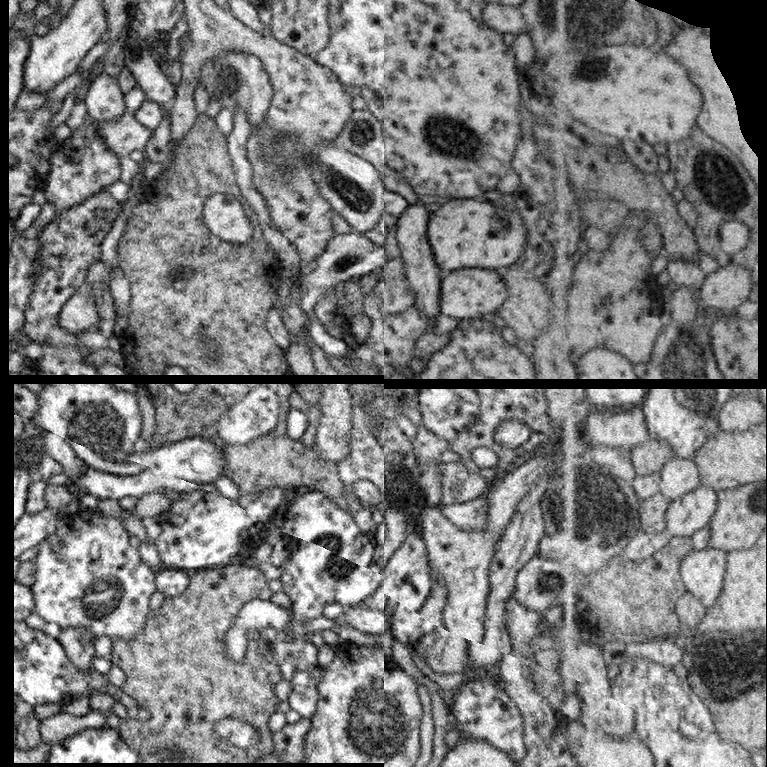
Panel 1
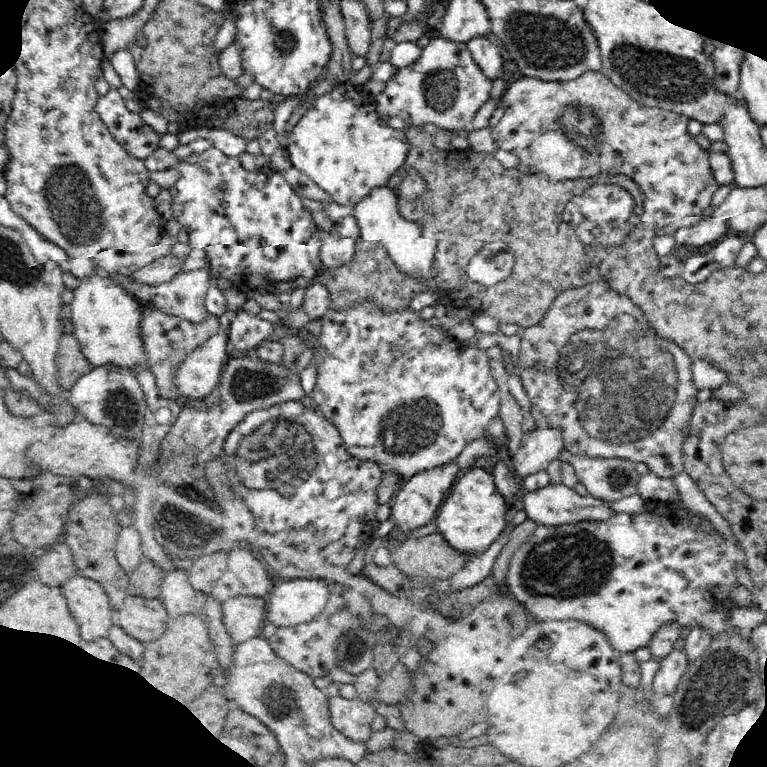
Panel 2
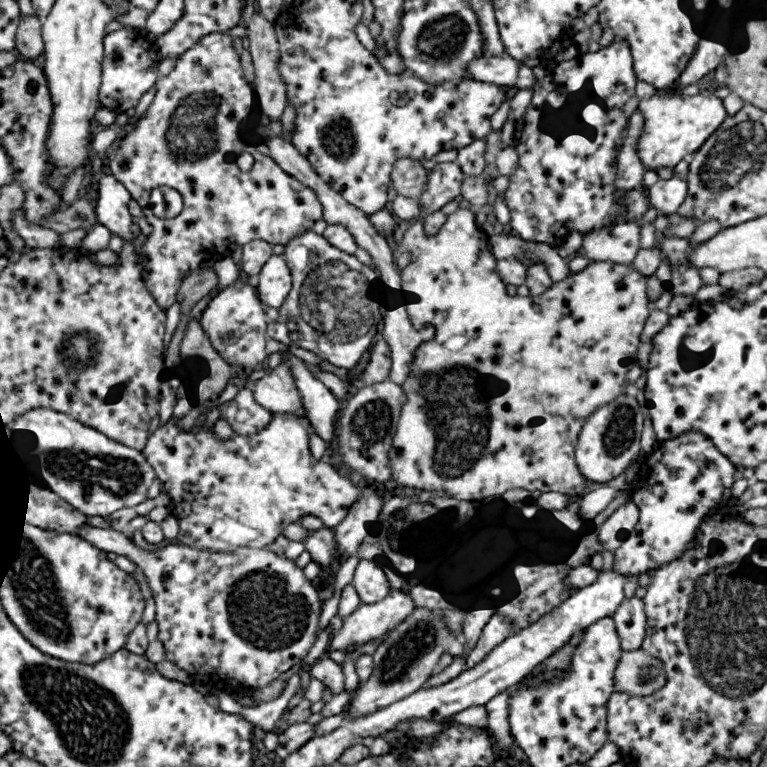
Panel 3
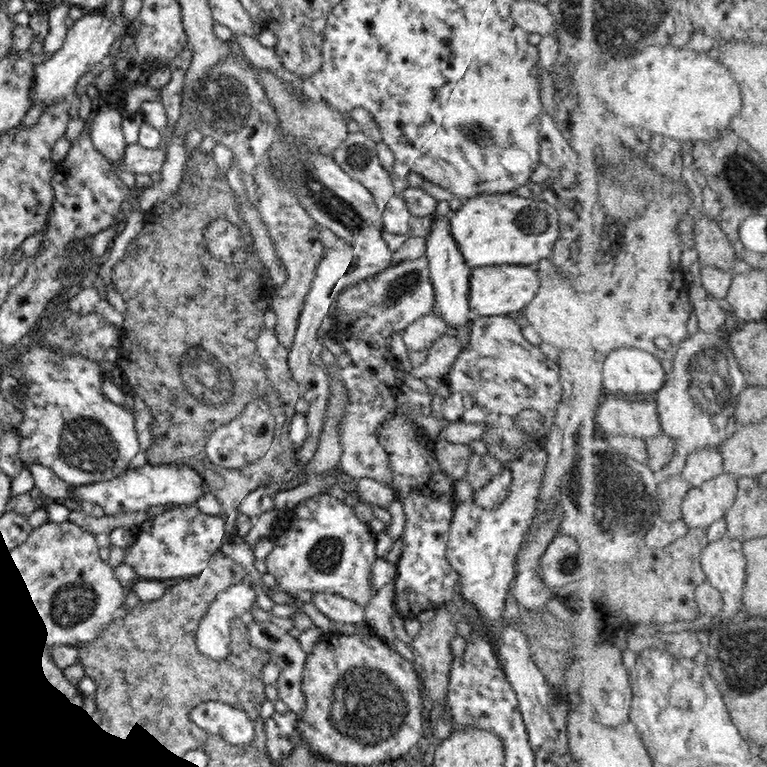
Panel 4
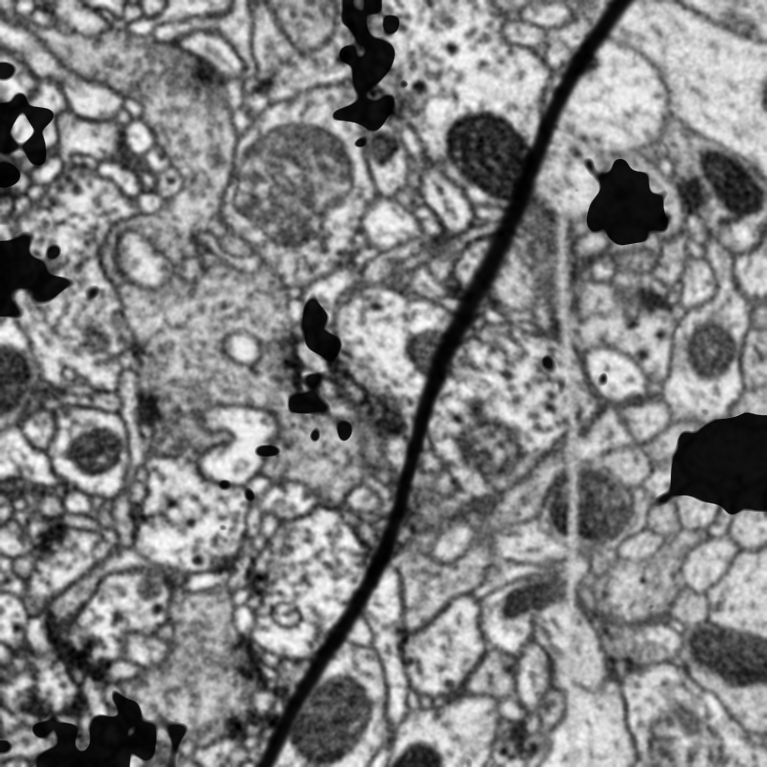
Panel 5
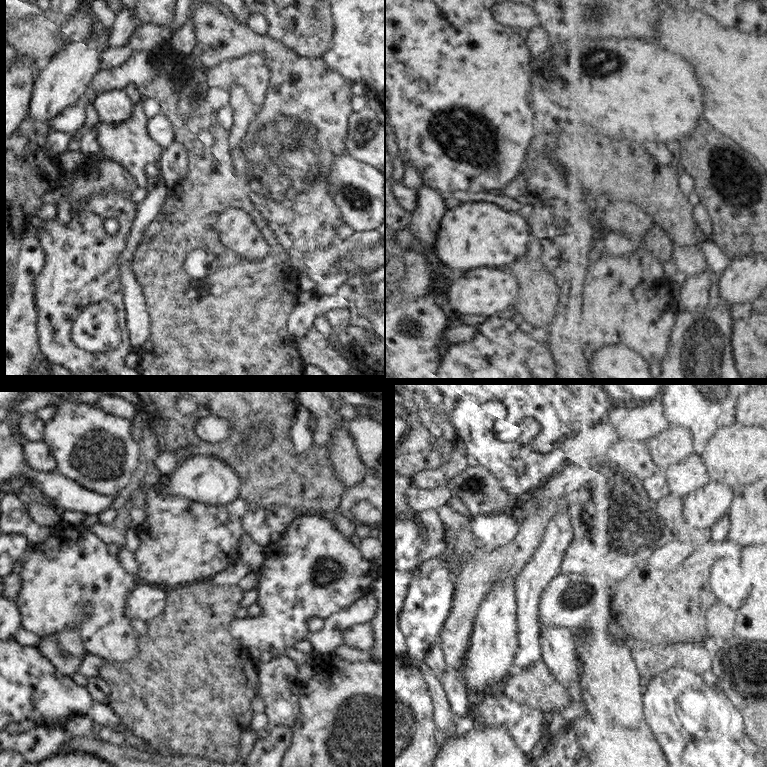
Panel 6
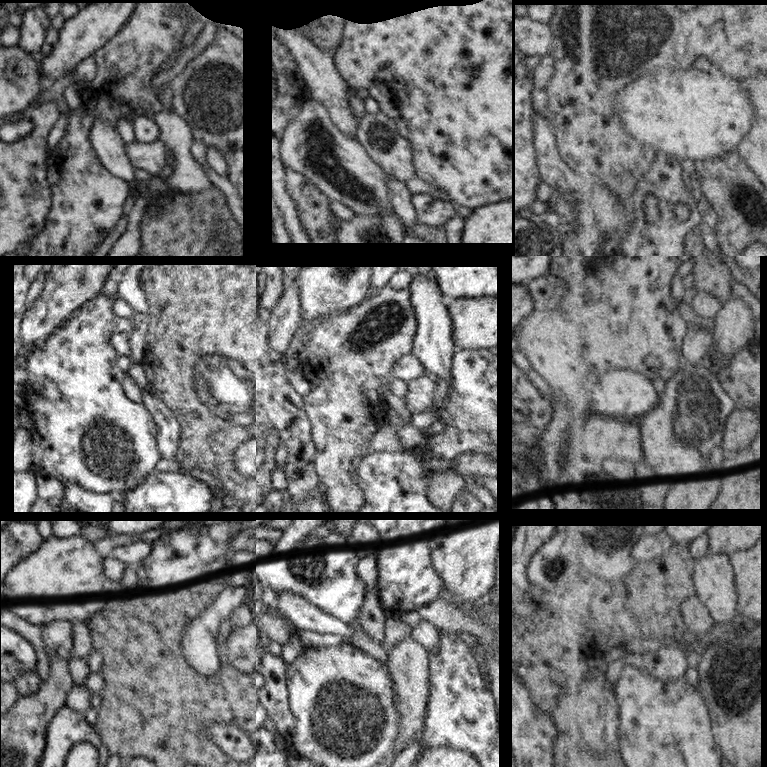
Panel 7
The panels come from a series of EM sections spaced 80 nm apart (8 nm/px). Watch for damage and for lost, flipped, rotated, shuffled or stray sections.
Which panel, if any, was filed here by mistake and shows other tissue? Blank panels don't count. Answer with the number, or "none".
3

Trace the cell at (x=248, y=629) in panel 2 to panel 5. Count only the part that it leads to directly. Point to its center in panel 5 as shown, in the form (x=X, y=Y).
(x=648, y=420)

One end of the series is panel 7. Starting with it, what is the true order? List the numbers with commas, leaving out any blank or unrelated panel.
7, 4, 1, 6, 5, 2

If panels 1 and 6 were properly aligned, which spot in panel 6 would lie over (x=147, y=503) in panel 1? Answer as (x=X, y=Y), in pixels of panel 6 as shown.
(x=129, y=517)

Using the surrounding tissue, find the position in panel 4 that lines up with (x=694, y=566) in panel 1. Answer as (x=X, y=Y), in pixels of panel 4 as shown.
(x=713, y=555)

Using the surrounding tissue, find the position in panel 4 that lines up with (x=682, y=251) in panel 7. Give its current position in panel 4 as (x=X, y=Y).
(x=683, y=228)

